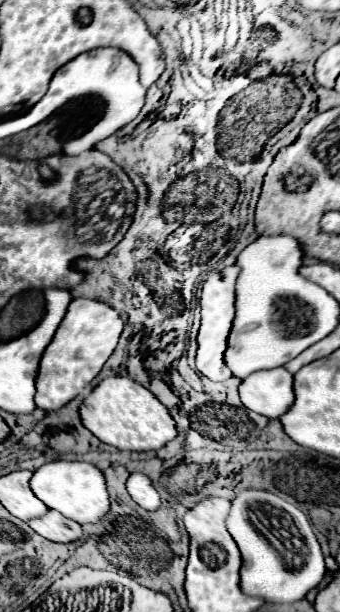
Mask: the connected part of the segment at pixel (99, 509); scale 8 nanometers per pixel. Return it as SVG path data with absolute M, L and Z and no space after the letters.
M49 462L33 474L31 490L47 508L55 508L57 512L65 514L67 518L79 524L99 522L109 512L109 494L105 488L105 478L89 462Z

